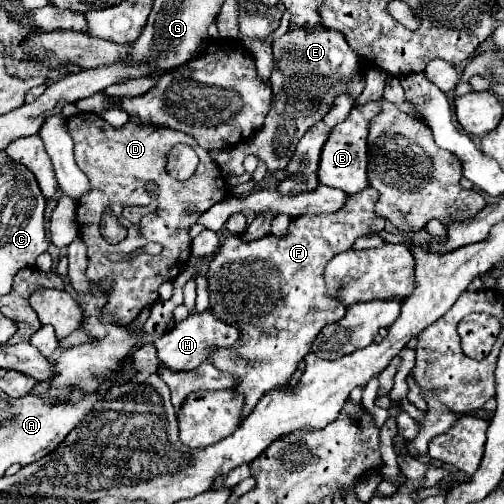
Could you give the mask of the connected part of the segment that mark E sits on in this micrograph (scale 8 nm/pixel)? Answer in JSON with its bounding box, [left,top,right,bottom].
[221,31,362,177]

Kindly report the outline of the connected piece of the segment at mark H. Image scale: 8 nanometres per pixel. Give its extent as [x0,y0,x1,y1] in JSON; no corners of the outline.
[154,309,238,371]

